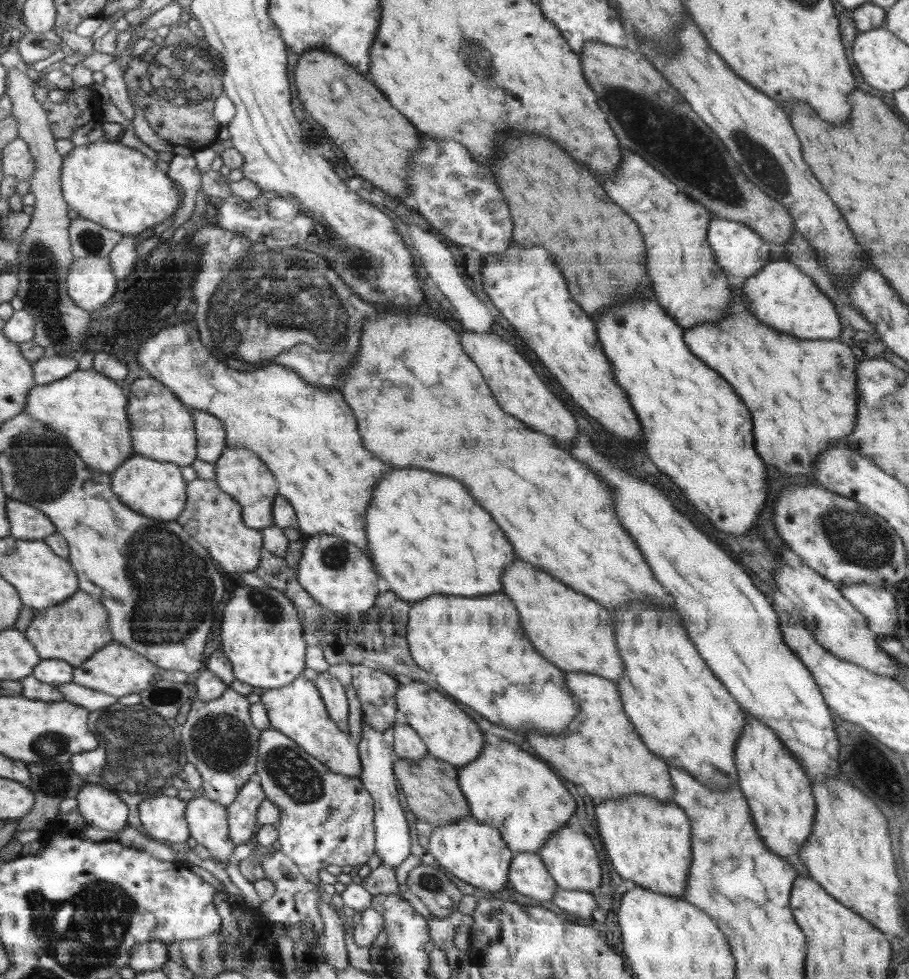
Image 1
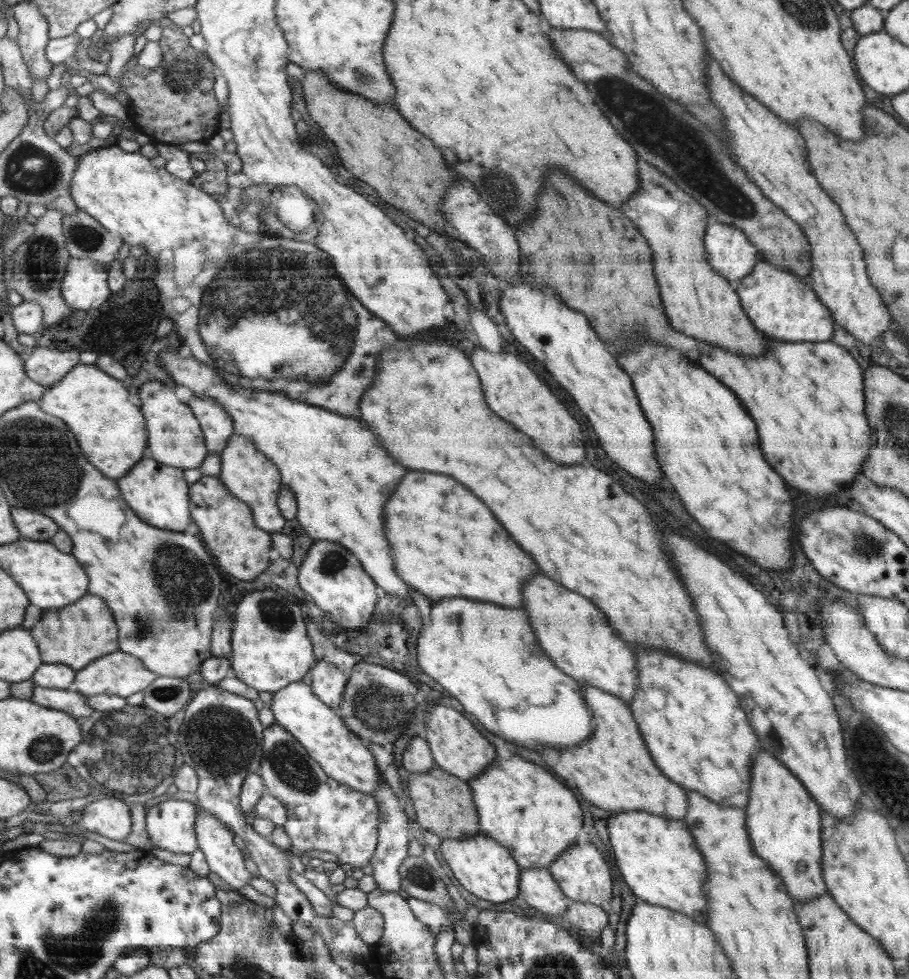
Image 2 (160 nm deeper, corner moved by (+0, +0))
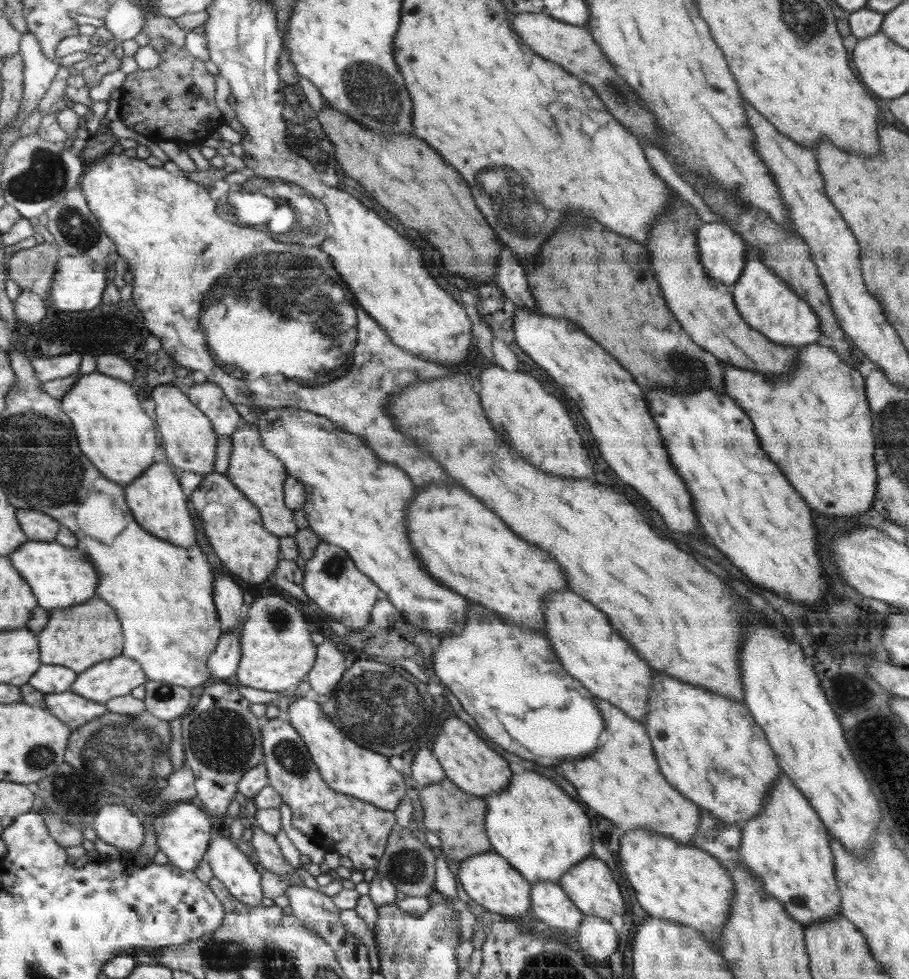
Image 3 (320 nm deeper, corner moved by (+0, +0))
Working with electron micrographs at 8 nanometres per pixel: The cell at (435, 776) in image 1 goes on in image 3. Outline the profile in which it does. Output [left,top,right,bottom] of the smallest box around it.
[419,778,492,862]

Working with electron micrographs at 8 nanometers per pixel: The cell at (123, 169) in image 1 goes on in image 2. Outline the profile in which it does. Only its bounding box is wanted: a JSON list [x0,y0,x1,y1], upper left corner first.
[69,145,398,420]

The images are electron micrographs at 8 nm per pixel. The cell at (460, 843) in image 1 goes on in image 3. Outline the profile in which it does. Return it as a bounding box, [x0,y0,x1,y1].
[458,849,532,922]

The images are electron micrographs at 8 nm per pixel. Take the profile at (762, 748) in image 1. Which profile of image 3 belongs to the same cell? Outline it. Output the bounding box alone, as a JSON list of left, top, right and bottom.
[739,772,842,926]

